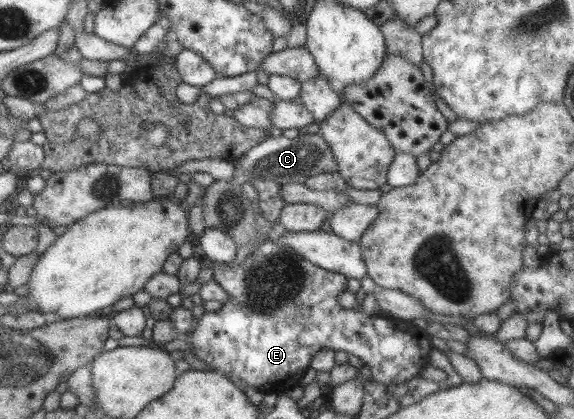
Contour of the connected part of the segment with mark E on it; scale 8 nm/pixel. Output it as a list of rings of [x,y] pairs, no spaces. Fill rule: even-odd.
[[[272,238],[260,242],[238,265],[234,265],[233,263],[218,263],[214,260],[206,259],[206,257],[203,257],[203,265],[208,265],[212,269],[212,280],[226,292],[228,299],[218,310],[212,312],[204,311],[193,332],[186,340],[192,344],[192,353],[198,359],[205,361],[207,365],[211,365],[212,370],[215,371],[216,369],[218,373],[222,373],[223,375],[230,373],[230,375],[237,377],[240,381],[246,383],[246,385],[250,385],[250,387],[254,387],[262,393],[275,393],[278,395],[279,393],[289,391],[294,386],[298,386],[305,371],[309,368],[310,358],[322,349],[346,351],[350,355],[355,355],[363,361],[363,365],[368,365],[371,369],[371,378],[374,381],[385,384],[412,383],[417,373],[429,364],[428,352],[432,348],[432,345],[430,344],[430,337],[425,330],[418,328],[411,320],[402,321],[392,316],[386,319],[386,317],[380,317],[375,314],[367,315],[360,308],[347,310],[346,308],[340,307],[336,300],[338,300],[340,293],[347,290],[346,284],[348,278],[335,271],[326,271],[310,263],[306,258],[300,257],[293,249],[276,243]]]

